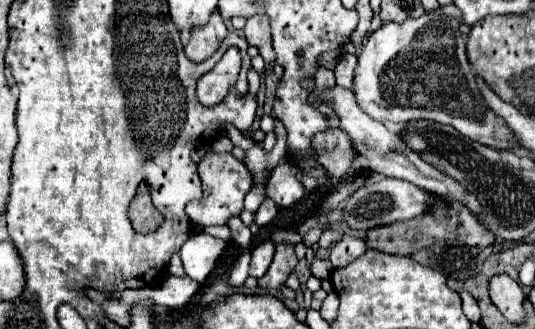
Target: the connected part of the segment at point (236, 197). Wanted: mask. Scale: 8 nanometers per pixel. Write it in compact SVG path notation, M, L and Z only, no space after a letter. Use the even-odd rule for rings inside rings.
M208 152L202 158L202 162L198 164L198 174L202 180L204 196L200 198L200 204L188 204L186 206L186 214L190 216L190 220L194 224L206 228L206 226L228 224L228 220L232 216L240 216L240 212L244 210L244 196L254 184L252 172L242 162L238 162L232 154Z

